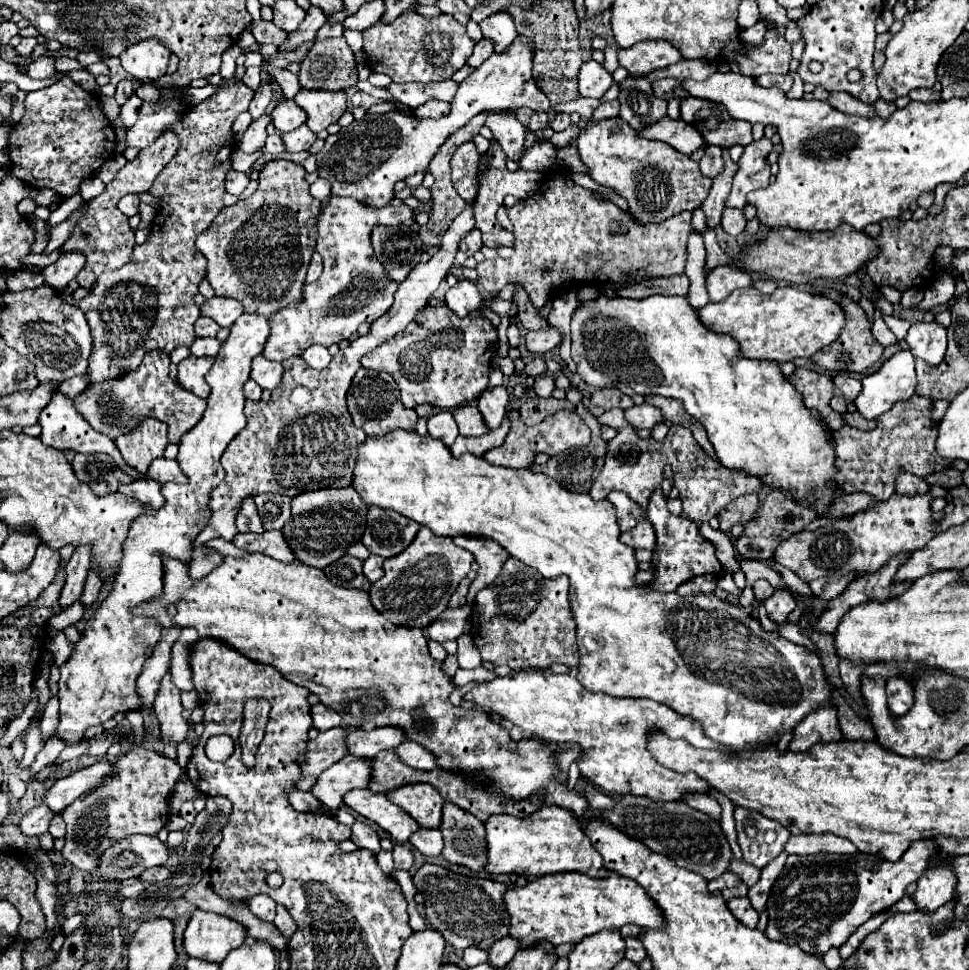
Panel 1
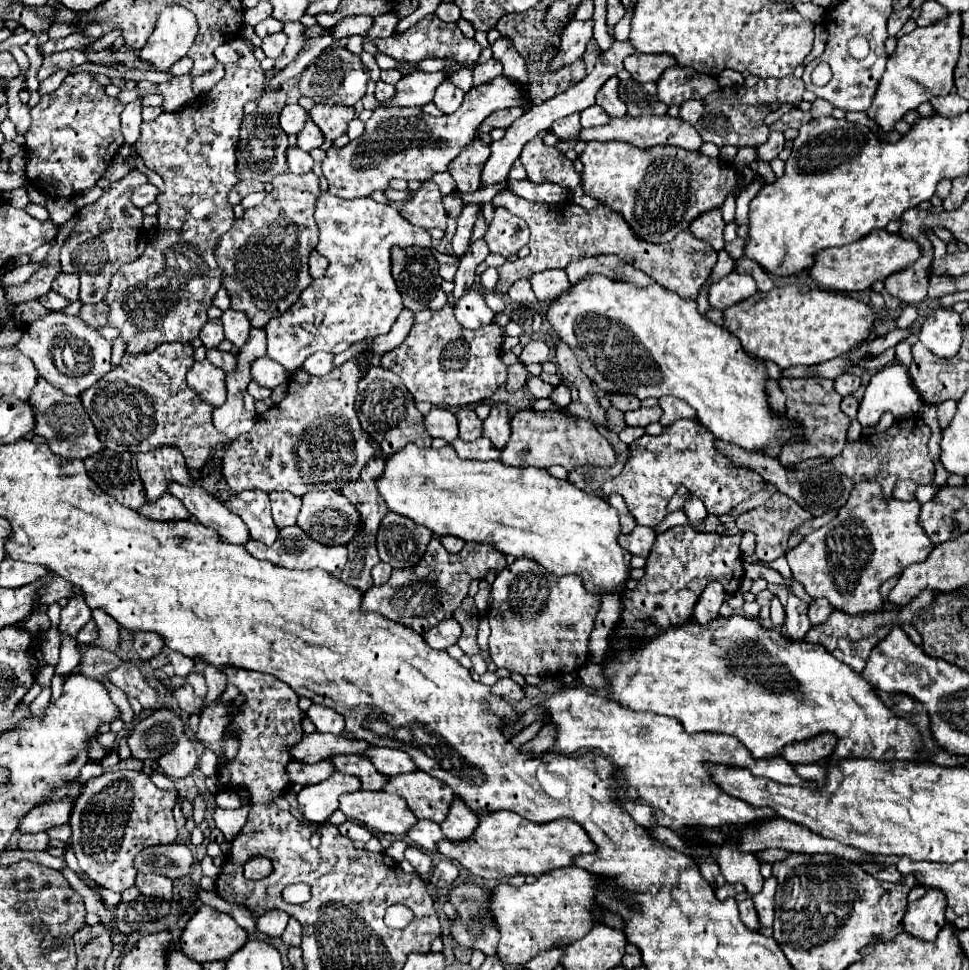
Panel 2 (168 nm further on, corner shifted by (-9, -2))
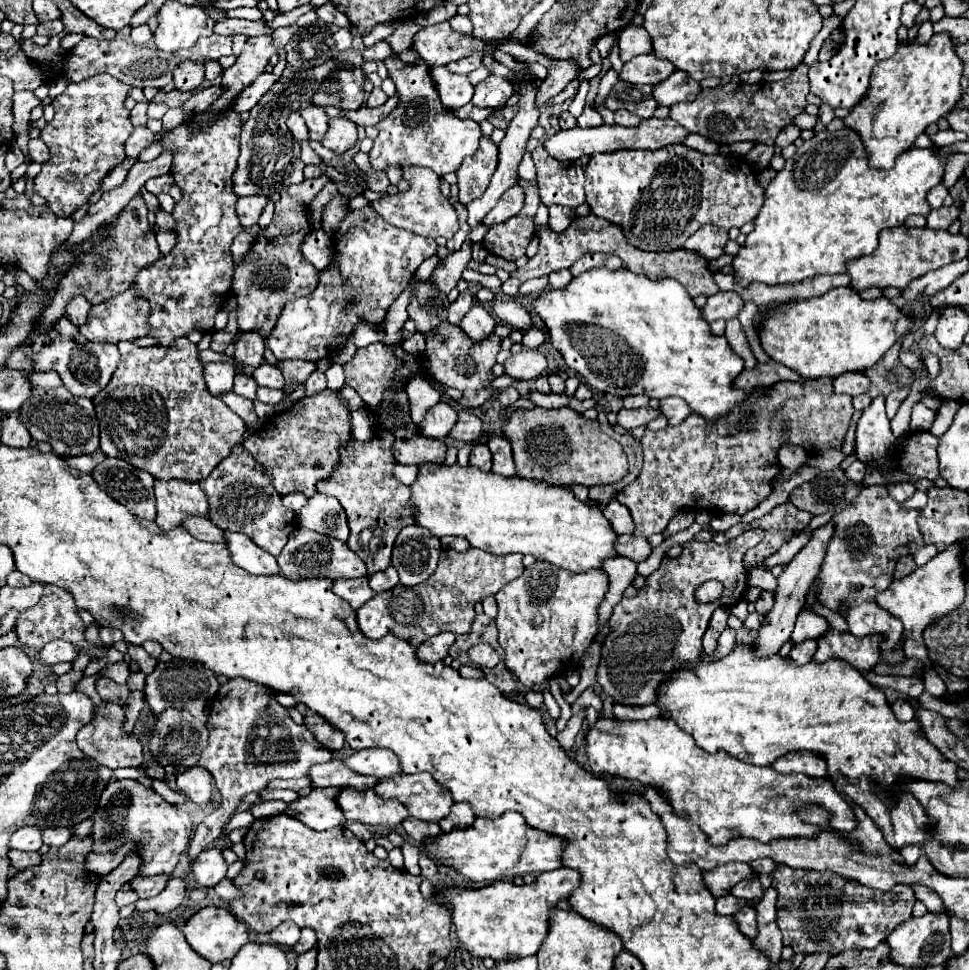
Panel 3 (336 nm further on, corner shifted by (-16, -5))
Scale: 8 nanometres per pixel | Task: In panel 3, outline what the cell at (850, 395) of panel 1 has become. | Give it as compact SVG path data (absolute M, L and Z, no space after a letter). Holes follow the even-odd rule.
M846 372L834 378L834 390L836 394L848 394L848 396L858 396L868 392L870 388L870 378L862 372Z

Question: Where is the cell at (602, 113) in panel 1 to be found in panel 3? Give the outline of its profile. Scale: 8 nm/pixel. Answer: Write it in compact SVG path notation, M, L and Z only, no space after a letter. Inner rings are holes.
M586 106L584 112L578 116L578 126L580 128L592 128L592 126L600 126L600 124L604 124L604 120L598 114L598 110L592 108L592 106Z

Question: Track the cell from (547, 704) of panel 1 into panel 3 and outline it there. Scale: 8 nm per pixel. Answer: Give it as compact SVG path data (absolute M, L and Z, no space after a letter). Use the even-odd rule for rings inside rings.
M600 716L596 724L586 732L586 756L588 766L596 774L612 774L630 780L638 780L644 786L656 788L674 808L674 814L686 818L700 826L700 830L708 836L714 846L722 846L730 838L736 836L750 836L760 842L768 842L772 838L792 838L792 836L816 836L820 828L802 822L798 818L798 808L806 802L820 804L832 812L830 828L840 832L852 832L856 828L854 812L846 800L834 792L834 784L830 778L810 778L804 776L804 786L796 784L796 776L780 774L772 766L748 766L738 758L724 754L724 750L716 754L708 754L700 750L694 738L680 730L676 722L668 722L666 718L650 718L650 720L618 720L618 718L604 718Z

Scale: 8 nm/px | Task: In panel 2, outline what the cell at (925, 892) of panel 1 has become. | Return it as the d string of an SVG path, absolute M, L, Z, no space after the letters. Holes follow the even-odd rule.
M927 889L927 893L919 901L909 903L907 913L903 917L903 931L907 935L915 935L917 939L925 939L925 941L937 939L937 933L941 931L943 925L945 925L945 895L937 889Z

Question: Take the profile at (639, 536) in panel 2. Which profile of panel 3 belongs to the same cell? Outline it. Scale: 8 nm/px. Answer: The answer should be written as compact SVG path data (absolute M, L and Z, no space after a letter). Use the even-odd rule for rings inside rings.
M618 536L616 540L616 552L620 556L626 556L634 562L642 562L650 556L652 552L652 546L646 538L640 538L640 536Z

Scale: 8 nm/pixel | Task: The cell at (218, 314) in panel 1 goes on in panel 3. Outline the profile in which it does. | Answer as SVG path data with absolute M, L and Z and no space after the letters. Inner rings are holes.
M238 332L238 340L234 340L234 358L240 362L240 372L244 372L244 374L252 374L262 362L264 362L264 348L266 348L266 344L264 344L264 338L260 336L260 334L256 334L256 332Z

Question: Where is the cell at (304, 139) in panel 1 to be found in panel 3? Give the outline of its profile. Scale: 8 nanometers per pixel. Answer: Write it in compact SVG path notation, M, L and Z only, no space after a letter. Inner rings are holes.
M310 104L300 114L302 114L302 118L304 118L304 122L306 122L308 130L310 130L310 140L320 142L324 138L326 130L328 130L328 116L324 114L324 110Z

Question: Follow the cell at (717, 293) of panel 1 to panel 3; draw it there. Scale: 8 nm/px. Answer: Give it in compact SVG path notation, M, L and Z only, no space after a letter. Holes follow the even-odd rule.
M716 292L714 296L708 296L708 302L704 306L704 318L708 322L714 322L718 318L730 320L740 314L744 308L744 300L736 292Z

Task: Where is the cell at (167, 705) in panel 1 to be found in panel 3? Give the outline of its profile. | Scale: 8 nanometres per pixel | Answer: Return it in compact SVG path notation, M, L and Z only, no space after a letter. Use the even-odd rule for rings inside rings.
M188 766L176 776L176 786L200 806L206 806L212 798L212 774L204 766Z

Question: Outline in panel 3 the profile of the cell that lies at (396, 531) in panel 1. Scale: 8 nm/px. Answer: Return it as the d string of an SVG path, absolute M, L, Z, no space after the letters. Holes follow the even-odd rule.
M404 526L394 542L392 566L400 574L404 586L414 586L432 576L440 556L440 540L424 526Z

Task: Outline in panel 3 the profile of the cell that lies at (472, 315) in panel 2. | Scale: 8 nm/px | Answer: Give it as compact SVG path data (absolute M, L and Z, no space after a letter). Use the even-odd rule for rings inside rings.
M474 304L468 314L462 318L460 328L476 342L480 342L482 338L486 338L488 334L492 334L496 326L496 318L482 306L482 304Z

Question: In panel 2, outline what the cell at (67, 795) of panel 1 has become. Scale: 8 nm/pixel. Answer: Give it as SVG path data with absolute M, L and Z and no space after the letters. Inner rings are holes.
M61 799L55 803L45 803L31 809L17 827L21 833L37 833L47 831L51 827L59 827L69 821L69 813L73 809L73 799Z

